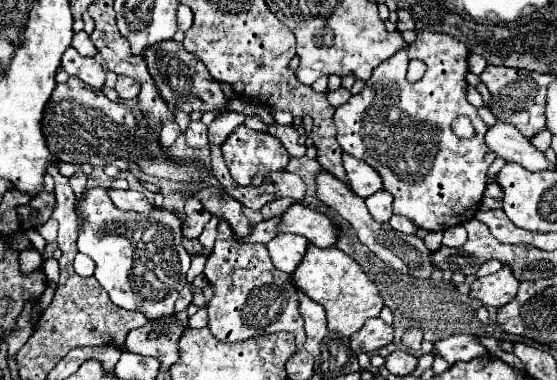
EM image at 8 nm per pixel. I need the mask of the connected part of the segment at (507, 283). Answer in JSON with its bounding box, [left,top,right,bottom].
[472,265,520,307]

